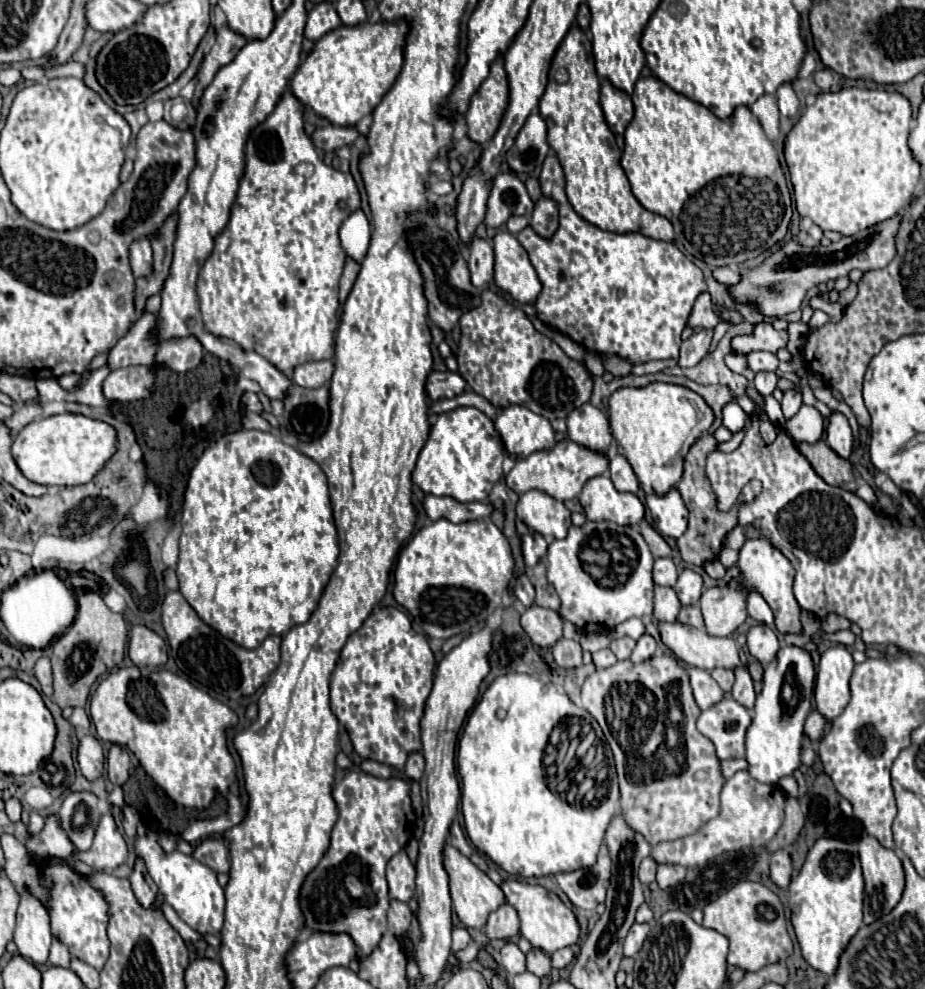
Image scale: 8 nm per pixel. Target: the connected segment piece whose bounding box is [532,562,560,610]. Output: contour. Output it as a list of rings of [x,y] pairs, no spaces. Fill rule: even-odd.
[[[538,562],[532,568],[532,578],[534,578],[534,588],[536,588],[536,604],[542,608],[552,608],[560,610],[560,600],[554,592],[554,586],[546,580],[546,566],[544,562]]]

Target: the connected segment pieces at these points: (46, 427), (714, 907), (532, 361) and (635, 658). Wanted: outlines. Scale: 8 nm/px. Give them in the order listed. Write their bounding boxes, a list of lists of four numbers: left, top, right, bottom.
[[12,414,116,486],[704,882,792,972],[456,290,594,420],[630,634,656,662]]

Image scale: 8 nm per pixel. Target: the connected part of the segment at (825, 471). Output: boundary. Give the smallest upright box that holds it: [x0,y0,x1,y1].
[798,440,856,492]

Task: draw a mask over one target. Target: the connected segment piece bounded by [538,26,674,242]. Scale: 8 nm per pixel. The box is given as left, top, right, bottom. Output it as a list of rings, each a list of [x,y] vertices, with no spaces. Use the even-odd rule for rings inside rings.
[[[572,26],[570,32],[560,42],[558,50],[554,52],[550,72],[548,72],[548,84],[540,98],[538,108],[540,108],[540,116],[546,120],[546,126],[548,126],[548,144],[556,150],[558,160],[566,174],[568,200],[582,218],[610,232],[642,232],[644,236],[650,236],[656,240],[666,240],[666,242],[674,240],[672,224],[664,216],[646,210],[630,190],[628,178],[620,166],[622,150],[616,146],[616,138],[610,132],[604,120],[604,112],[600,108],[600,78],[596,76],[596,70],[594,70],[592,44],[588,34],[580,26]]]

